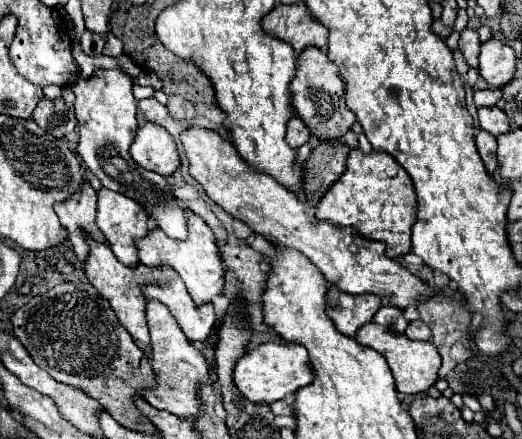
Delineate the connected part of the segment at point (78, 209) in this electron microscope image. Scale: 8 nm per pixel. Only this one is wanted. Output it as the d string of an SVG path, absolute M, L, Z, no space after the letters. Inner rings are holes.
M82 182L82 188L72 194L70 198L54 204L54 210L60 218L60 224L68 230L68 238L72 242L72 248L82 262L88 254L88 242L84 234L90 238L102 242L104 236L100 230L96 230L96 190L90 186L90 182Z

